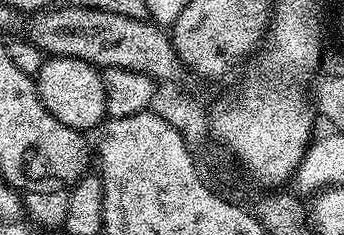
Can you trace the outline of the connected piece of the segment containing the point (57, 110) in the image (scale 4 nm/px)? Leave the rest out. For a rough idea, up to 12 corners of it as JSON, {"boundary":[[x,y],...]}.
{"boundary":[[55,55],[36,76],[40,101],[83,133],[107,118],[102,71]]}

